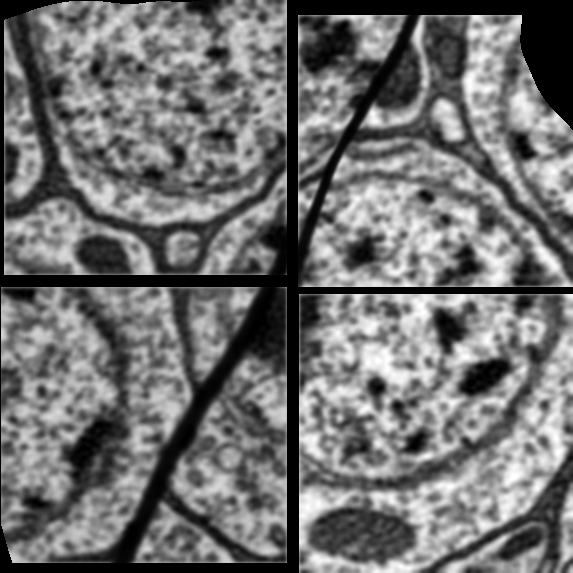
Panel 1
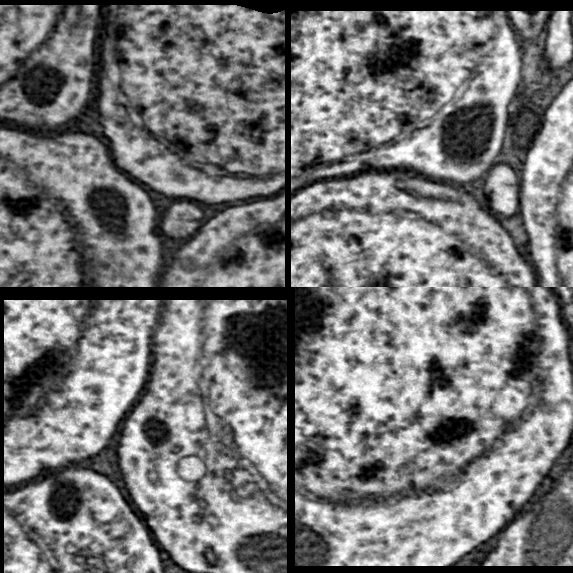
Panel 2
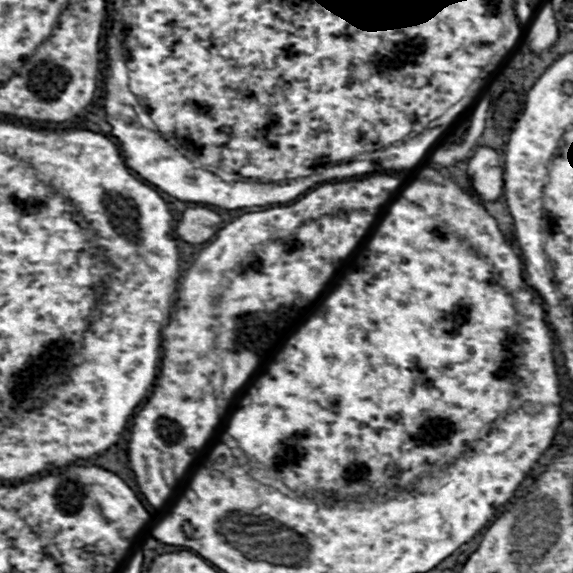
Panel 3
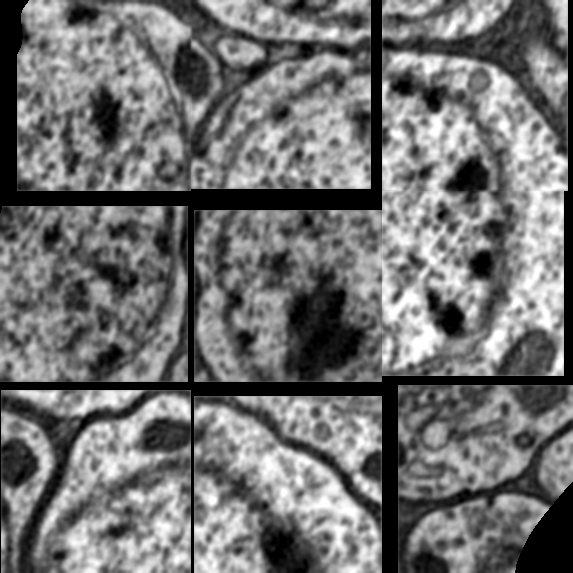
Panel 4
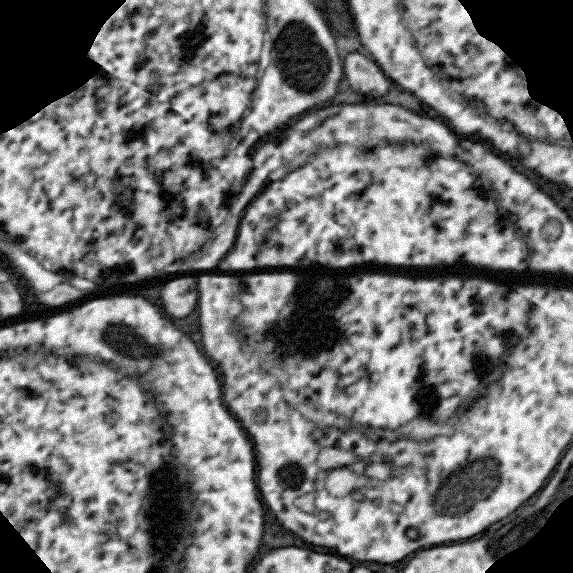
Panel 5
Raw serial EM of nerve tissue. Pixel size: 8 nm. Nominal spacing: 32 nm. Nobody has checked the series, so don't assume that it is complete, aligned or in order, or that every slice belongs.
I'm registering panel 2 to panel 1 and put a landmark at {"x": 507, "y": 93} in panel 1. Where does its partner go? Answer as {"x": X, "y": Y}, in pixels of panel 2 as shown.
{"x": 567, "y": 181}

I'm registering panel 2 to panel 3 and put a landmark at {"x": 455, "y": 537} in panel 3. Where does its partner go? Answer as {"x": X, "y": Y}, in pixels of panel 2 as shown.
{"x": 471, "y": 536}

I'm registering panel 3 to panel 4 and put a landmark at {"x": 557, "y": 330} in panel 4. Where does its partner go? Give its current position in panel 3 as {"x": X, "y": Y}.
{"x": 316, "y": 563}

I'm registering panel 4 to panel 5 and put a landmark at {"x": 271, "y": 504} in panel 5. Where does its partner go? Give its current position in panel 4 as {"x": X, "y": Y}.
{"x": 375, "y": 500}

